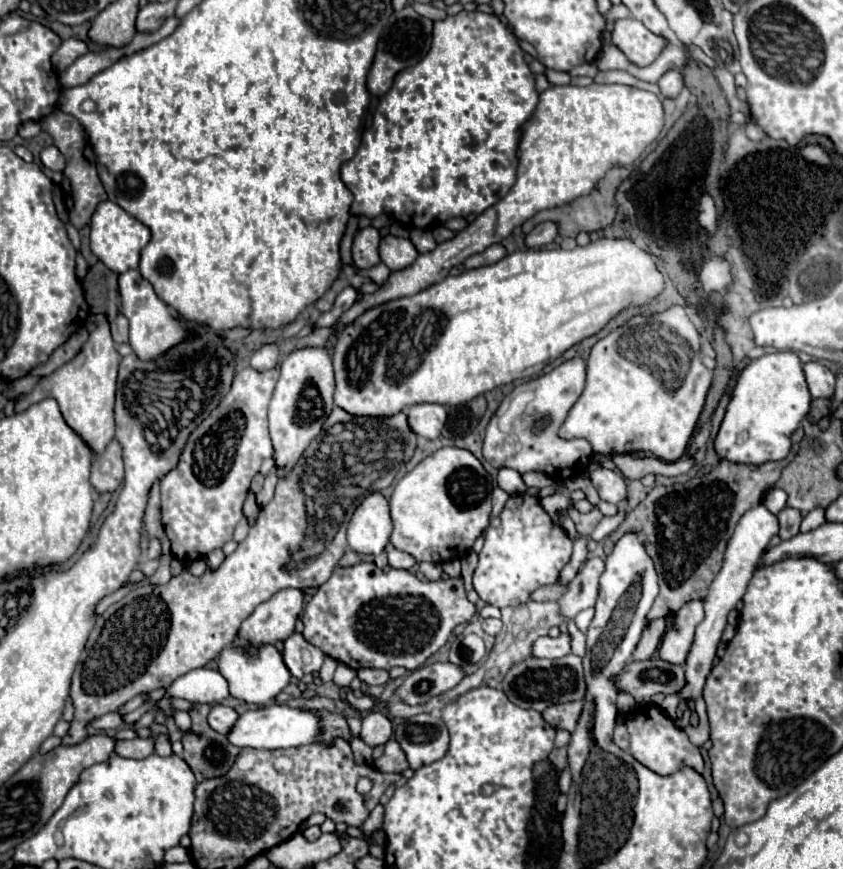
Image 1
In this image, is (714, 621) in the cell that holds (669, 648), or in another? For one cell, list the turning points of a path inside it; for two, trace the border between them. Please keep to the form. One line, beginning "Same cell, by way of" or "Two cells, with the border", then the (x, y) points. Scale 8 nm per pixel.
Two cells, with the border (684, 666), (688, 651), (690, 650), (692, 643), (694, 642), (696, 627), (704, 620), (705, 617), (703, 600)

